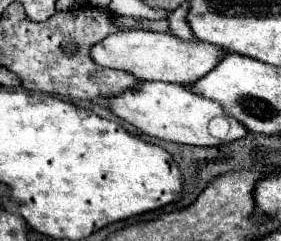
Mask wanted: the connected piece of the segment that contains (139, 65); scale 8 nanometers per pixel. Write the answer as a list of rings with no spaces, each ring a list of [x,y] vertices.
[[[118,31],[92,47],[92,59],[96,59],[96,63],[100,63],[102,67],[128,71],[142,81],[168,81],[186,87],[210,73],[228,53],[230,51],[212,43],[204,43],[198,39],[184,41],[176,39],[172,33],[154,31]]]

